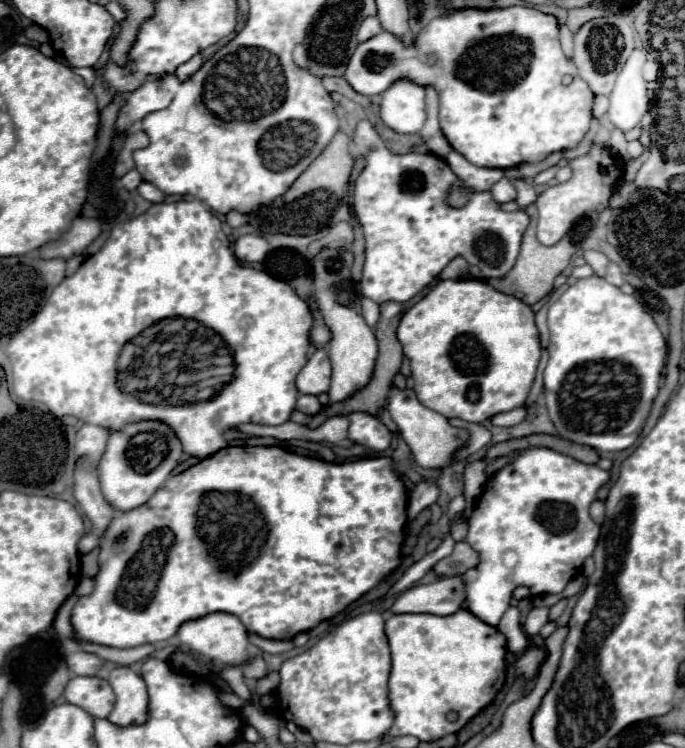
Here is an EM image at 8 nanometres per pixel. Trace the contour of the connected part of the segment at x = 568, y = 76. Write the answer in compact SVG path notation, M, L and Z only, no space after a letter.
M526 6L502 10L466 8L446 18L434 18L420 32L416 46L406 46L396 36L380 32L358 44L348 60L344 78L364 96L382 94L400 78L410 78L422 86L432 84L440 94L440 126L444 136L450 146L474 166L506 170L522 162L540 162L556 150L578 146L592 120L594 94L578 76L574 62L562 54L556 18Z

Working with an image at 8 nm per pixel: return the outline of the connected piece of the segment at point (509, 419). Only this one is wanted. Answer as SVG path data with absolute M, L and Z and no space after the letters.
M516 408L516 410L504 412L504 414L496 414L492 418L492 424L494 426L516 426L524 420L524 416L526 416L526 408Z

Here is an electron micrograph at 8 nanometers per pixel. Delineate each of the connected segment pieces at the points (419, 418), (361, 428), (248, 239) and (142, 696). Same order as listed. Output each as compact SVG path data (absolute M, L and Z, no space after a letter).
M392 388L392 396L388 400L388 412L390 412L392 420L396 422L402 438L408 444L408 448L412 450L414 460L422 468L444 468L444 466L448 466L452 452L458 450L468 438L466 430L452 428L442 414L436 414L434 410L428 410L426 406L422 406L418 402L414 390L408 390L408 388L406 390Z
M364 412L350 414L348 436L356 444L362 444L376 452L384 452L386 448L390 448L390 442L392 442L392 434L388 432L388 428L376 416L370 416Z
M244 234L236 240L234 252L236 258L242 262L262 262L270 250L270 244L266 238L256 234Z
M114 668L108 682L116 694L116 706L108 720L122 728L144 724L148 720L148 694L144 680L130 668Z

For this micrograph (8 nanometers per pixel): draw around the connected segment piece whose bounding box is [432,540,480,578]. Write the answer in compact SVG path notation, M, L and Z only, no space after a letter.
M456 542L454 546L454 552L446 558L442 558L440 562L434 564L432 572L438 576L438 578L450 578L450 576L464 576L470 568L476 568L480 562L480 556L464 542Z

